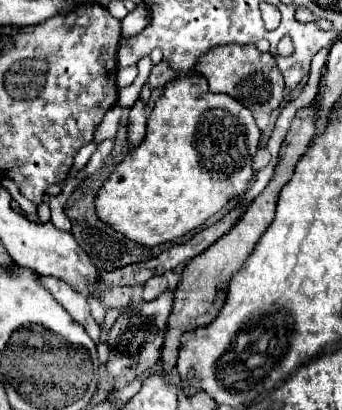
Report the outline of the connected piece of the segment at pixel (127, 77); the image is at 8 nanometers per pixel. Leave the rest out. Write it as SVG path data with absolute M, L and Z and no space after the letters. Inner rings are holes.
M129 66L129 68L121 68L117 72L117 86L123 88L123 86L129 86L137 76L137 66Z

